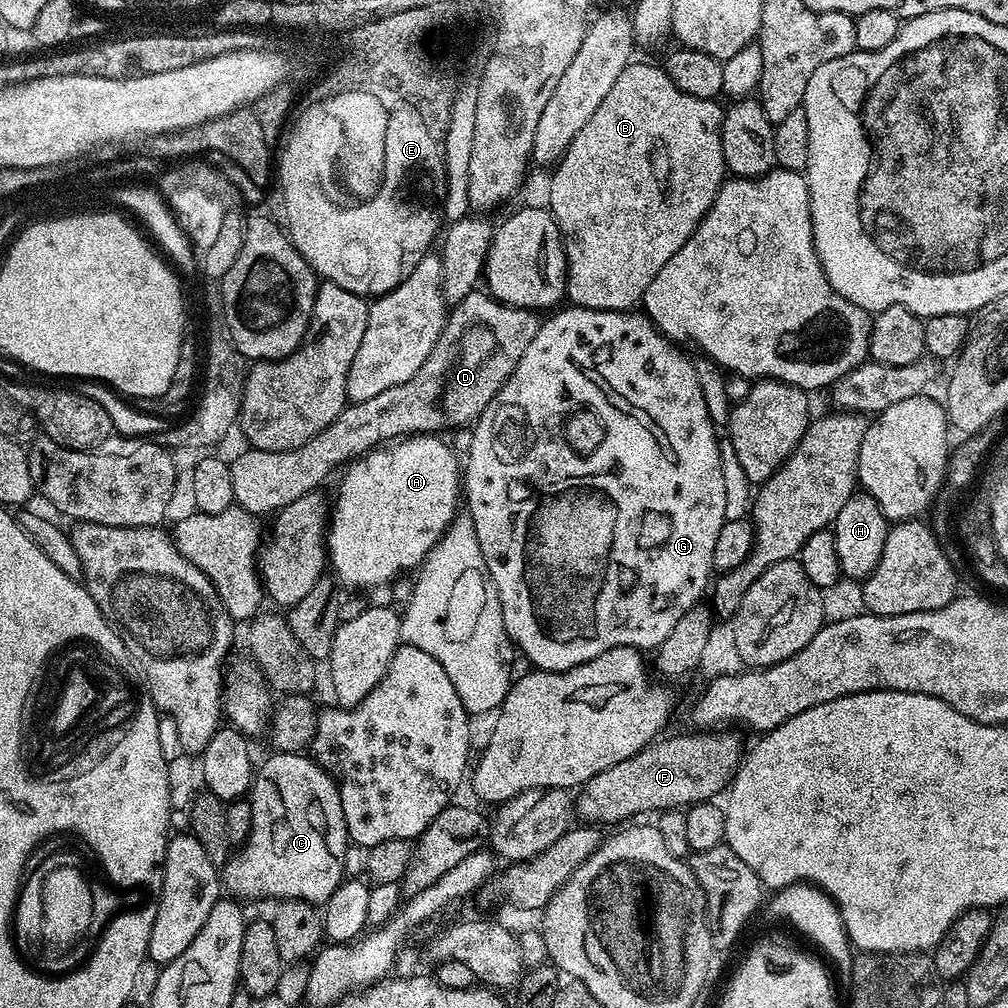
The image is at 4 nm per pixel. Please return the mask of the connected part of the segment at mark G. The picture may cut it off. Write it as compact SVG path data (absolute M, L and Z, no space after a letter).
M564 306L564 307L561 307L561 308L560 308L560 309L559 309L559 311L560 311L560 310L561 310L561 312L560 312L560 313L558 313L558 314L557 314L557 316L556 316L556 317L554 317L554 318L553 318L553 320L547 320L547 319L545 319L545 320L544 320L544 321L543 321L543 323L541 323L541 326L540 326L540 328L539 328L539 330L537 330L537 332L536 332L536 333L535 333L535 334L534 334L534 338L533 338L533 339L531 339L531 341L530 341L530 344L529 344L529 346L527 346L527 348L526 348L526 350L525 350L525 353L524 353L524 354L522 354L522 356L521 356L521 357L520 357L520 359L518 359L518 362L517 362L517 366L516 366L516 367L514 367L514 370L513 370L513 373L512 373L512 374L510 374L510 376L509 376L509 378L508 378L508 380L507 380L507 381L506 381L506 382L505 382L505 384L504 384L504 385L503 385L503 386L502 386L502 388L501 388L501 389L500 389L500 390L498 390L498 392L497 392L497 396L496 396L496 397L495 397L495 398L493 398L493 400L492 400L492 401L491 401L491 402L489 402L489 405L488 405L488 406L486 406L486 408L485 408L485 410L484 410L484 412L483 412L483 413L481 413L481 415L480 415L480 416L479 416L479 417L477 417L477 418L476 418L476 419L475 419L475 421L474 421L474 427L473 427L473 428L472 428L472 429L474 429L474 428L476 428L476 429L474 429L474 430L473 430L473 432L472 432L472 445L470 445L470 446L469 446L469 448L468 448L468 464L467 464L467 460L466 460L466 467L465 467L465 468L464 468L464 469L463 469L463 472L462 472L462 484L463 484L463 487L464 487L464 488L465 488L465 489L466 489L466 512L467 512L467 515L469 515L469 516L471 516L471 518L472 518L472 521L473 521L473 522L474 522L474 530L475 530L475 531L476 531L476 533L477 533L477 534L478 534L478 546L479 546L479 547L480 547L480 549L481 549L481 550L482 550L482 558L483 558L483 559L484 559L484 561L485 561L485 562L486 562L486 566L487 566L487 567L488 567L488 576L489 576L489 577L490 577L490 578L491 578L491 580L492 580L492 585L493 585L493 586L495 586L495 588L496 588L496 589L497 589L497 590L498 590L498 602L502 602L502 622L506 622L506 634L507 634L507 635L508 635L508 636L509 636L509 637L510 637L510 639L512 639L512 643L513 643L513 645L515 645L515 647L516 647L516 648L517 648L517 649L518 649L518 652L519 652L519 655L520 655L520 652L521 652L521 654L522 654L522 655L524 655L524 656L525 656L525 658L526 658L526 659L528 659L528 660L529 660L529 662L530 662L530 663L532 663L532 664L529 664L529 665L531 665L531 667L532 667L532 668L533 668L533 669L536 669L536 670L539 670L539 671L542 671L542 672L561 672L561 671L562 671L562 670L570 670L570 669L571 669L571 668L573 668L573 667L574 667L574 666L578 666L578 665L579 665L579 664L581 664L581 663L582 663L582 662L590 662L590 658L598 658L598 654L606 654L606 650L610 650L610 649L611 649L611 648L638 648L638 649L641 649L641 650L647 650L647 648L649 648L649 650L655 650L655 649L657 649L657 648L659 648L659 646L660 646L660 644L661 644L661 643L662 643L662 642L666 642L666 638L670 638L670 630L674 630L674 626L675 626L675 625L676 625L676 623L678 623L678 618L682 618L682 614L686 614L686 610L690 610L690 609L691 609L691 608L692 608L692 607L693 607L693 606L695 606L695 605L696 605L696 604L699 604L699 603L701 603L701 600L702 600L702 597L700 597L700 595L702 595L702 594L703 594L703 592L704 592L704 595L705 595L705 592L706 592L706 589L707 589L707 588L708 588L708 587L709 587L709 584L710 584L710 577L711 577L711 576L712 576L712 575L713 575L713 572L714 572L714 569L713 569L713 566L712 566L712 559L713 559L713 558L714 558L714 541L716 541L716 539L717 539L717 538L718 538L718 530L722 530L722 526L723 526L723 525L724 525L724 521L725 521L725 518L724 518L724 515L725 515L725 514L726 514L726 486L725 486L725 484L724 484L724 481L723 481L723 479L722 479L722 462L721 462L721 461L720 461L720 446L721 446L721 441L720 441L720 440L719 440L719 439L717 439L717 440L716 440L716 432L718 432L718 428L717 428L717 425L715 425L715 424L713 424L713 423L712 423L712 419L711 419L711 418L710 418L710 414L709 414L709 413L708 413L708 411L707 411L707 410L706 410L706 402L705 402L705 401L704 401L704 399L703 399L703 398L702 398L702 386L698 386L698 374L697 374L697 373L696 373L696 366L695 366L695 363L693 363L693 361L692 361L692 360L691 360L691 359L690 359L690 360L689 360L689 361L688 361L688 356L687 356L687 354L686 354L686 353L684 353L684 352L679 352L679 350L678 350L678 349L676 349L676 348L679 348L679 347L677 347L677 345L676 345L676 344L675 344L675 343L673 343L673 341L671 341L671 340L669 340L669 339L668 339L668 337L666 337L666 336L664 336L664 335L662 335L662 334L661 334L661 333L660 333L660 332L659 332L659 331L658 331L658 329L656 329L656 326L655 326L655 324L653 324L653 323L652 323L652 321L651 321L651 320L649 320L649 319L648 319L648 317L647 317L647 316L645 316L645 315L643 315L643 314L641 314L641 313L640 313L640 312L639 312L639 311L636 311L636 310L629 310L629 311L626 311L626 312L607 312L607 311L606 311L606 310L594 310L594 309L593 309L593 308L578 308L578 307L575 307L575 306Z

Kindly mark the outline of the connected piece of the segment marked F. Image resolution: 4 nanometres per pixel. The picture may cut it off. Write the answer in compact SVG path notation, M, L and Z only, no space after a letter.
M688 730L685 736L672 736L669 740L657 739L642 749L638 754L626 758L626 762L618 762L618 766L610 766L610 770L602 770L594 774L579 789L574 800L574 812L581 821L592 826L605 826L640 818L643 812L659 813L669 808L683 809L685 806L703 804L723 793L732 783L736 769L740 767L742 748L740 740L732 730Z

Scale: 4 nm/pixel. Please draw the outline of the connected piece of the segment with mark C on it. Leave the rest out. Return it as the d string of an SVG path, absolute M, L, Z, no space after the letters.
M276 752L265 762L264 765L255 769L252 786L250 789L250 803L252 806L252 829L248 835L248 839L239 845L237 854L229 855L228 863L222 868L222 884L225 889L228 888L233 897L240 896L276 896L280 900L305 900L308 904L323 906L327 904L330 894L334 894L336 887L340 885L340 881L345 879L344 872L344 855L350 849L350 841L348 839L348 831L346 830L346 822L342 814L342 802L340 801L340 789L336 786L336 781L312 759L311 755L301 754L298 752Z

